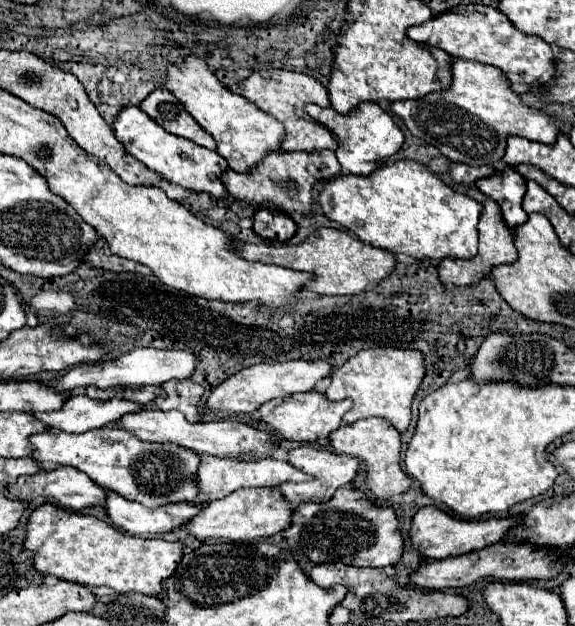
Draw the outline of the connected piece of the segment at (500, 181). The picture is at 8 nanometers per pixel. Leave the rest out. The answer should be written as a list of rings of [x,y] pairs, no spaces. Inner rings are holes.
[[[512,166],[498,170],[498,174],[492,174],[490,178],[480,178],[476,186],[500,204],[502,216],[510,228],[528,220],[528,214],[522,210],[526,180]]]

